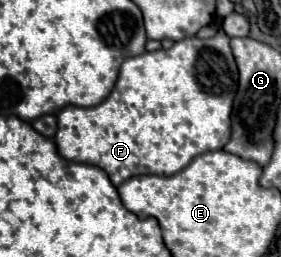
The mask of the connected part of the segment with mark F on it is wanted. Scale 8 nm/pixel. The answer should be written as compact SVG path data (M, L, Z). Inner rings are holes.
M218 26L216 36L208 40L184 38L172 48L144 52L122 62L118 82L110 96L98 106L66 106L58 112L56 146L62 158L102 168L114 186L138 174L172 176L186 168L190 160L208 150L220 150L230 136L230 114L238 90L238 68L230 50L230 38Z

